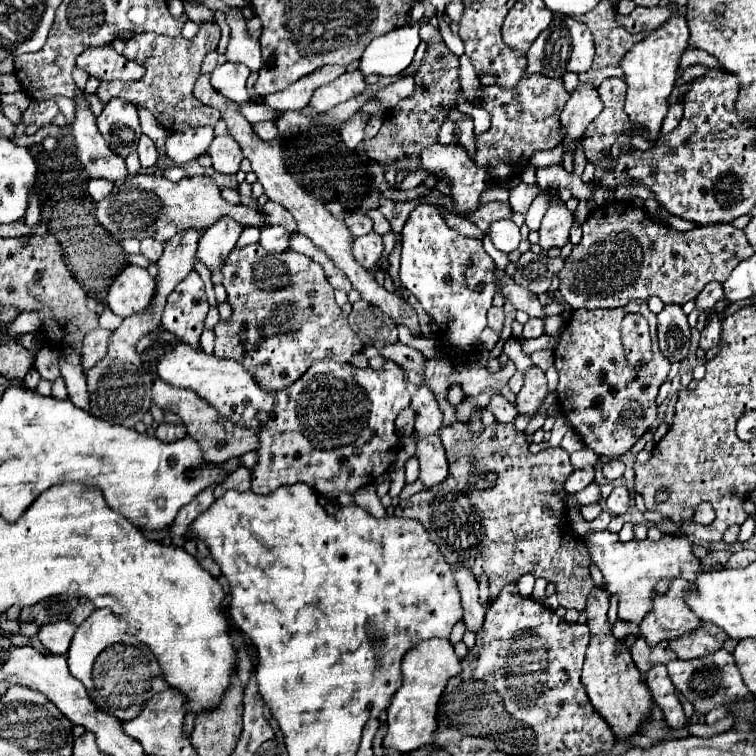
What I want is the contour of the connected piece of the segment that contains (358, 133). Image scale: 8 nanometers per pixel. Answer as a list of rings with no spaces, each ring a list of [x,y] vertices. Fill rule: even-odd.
[[[352,116],[352,120],[340,130],[340,136],[350,150],[354,150],[362,142],[366,120],[368,120],[368,116]]]

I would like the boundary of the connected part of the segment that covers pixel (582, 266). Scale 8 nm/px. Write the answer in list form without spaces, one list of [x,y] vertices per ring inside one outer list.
[[[606,202],[598,206],[586,222],[582,224],[584,236],[582,242],[572,250],[568,260],[564,262],[564,270],[560,272],[560,292],[562,298],[574,308],[618,308],[624,306],[636,298],[648,300],[652,296],[658,296],[664,300],[664,304],[686,304],[688,300],[694,300],[704,284],[718,280],[724,282],[730,272],[746,258],[754,254],[754,248],[750,246],[748,238],[740,228],[734,228],[732,224],[706,224],[696,226],[688,232],[678,232],[670,226],[656,224],[644,208],[638,208],[630,202]]]

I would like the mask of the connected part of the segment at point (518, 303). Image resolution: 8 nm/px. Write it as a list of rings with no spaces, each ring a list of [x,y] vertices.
[[[498,272],[498,284],[500,284],[498,292],[502,292],[504,298],[510,300],[516,310],[522,310],[532,318],[540,318],[540,320],[546,318],[544,306],[538,302],[536,294],[532,294],[532,292],[528,292],[528,288],[522,288],[516,282],[512,282],[506,272]]]

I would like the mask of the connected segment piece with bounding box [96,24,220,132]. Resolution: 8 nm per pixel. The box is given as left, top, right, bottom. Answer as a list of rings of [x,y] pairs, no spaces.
[[[202,24],[200,28],[202,30],[192,40],[186,40],[182,36],[166,38],[158,34],[132,36],[130,40],[126,40],[124,54],[128,60],[134,60],[146,68],[146,80],[130,82],[130,84],[120,80],[100,82],[96,96],[100,96],[104,102],[112,100],[114,96],[120,96],[136,104],[138,108],[148,108],[168,132],[182,132],[186,128],[198,128],[198,126],[214,126],[220,120],[220,112],[196,100],[192,90],[198,80],[204,56],[216,50],[220,42],[220,28],[216,24]]]

